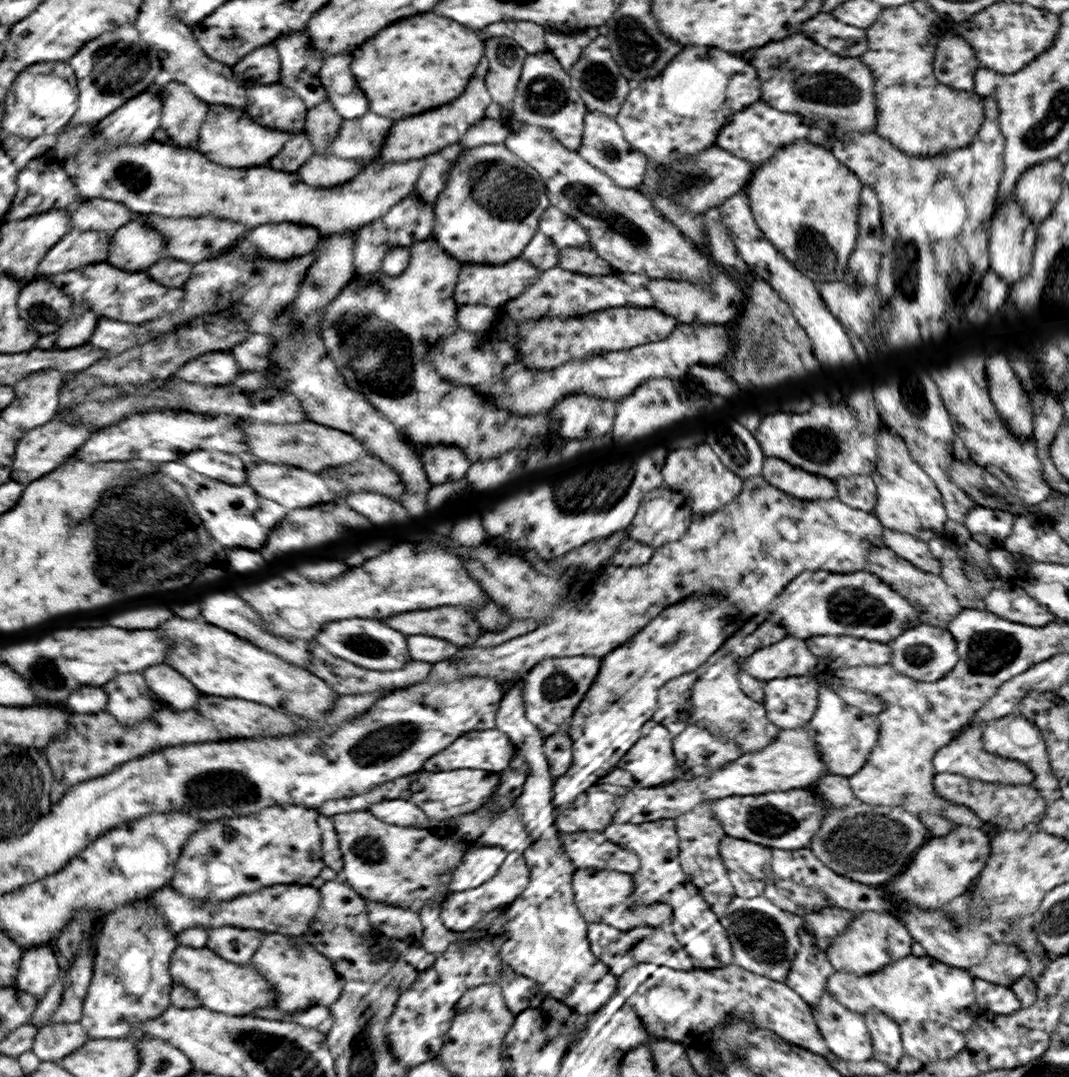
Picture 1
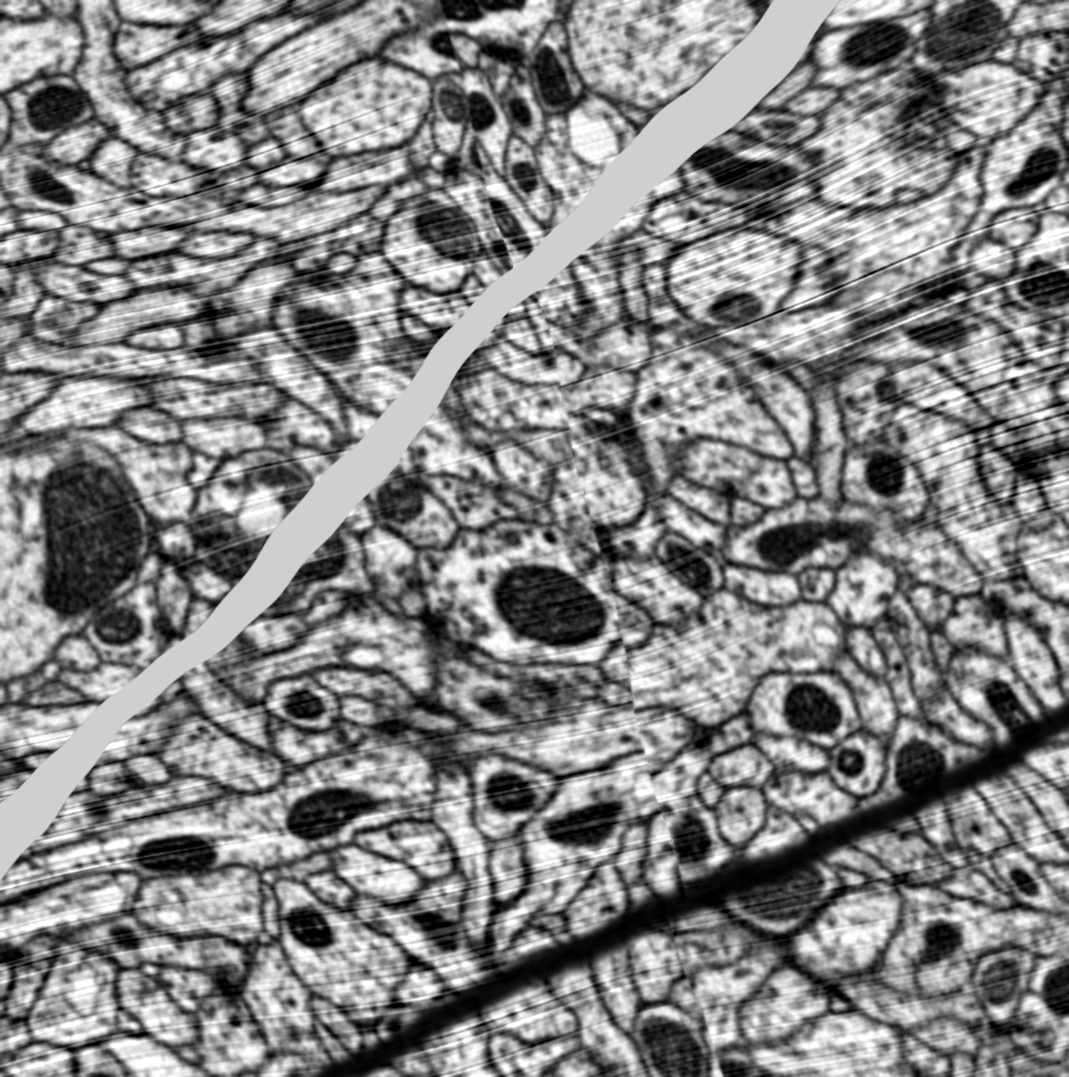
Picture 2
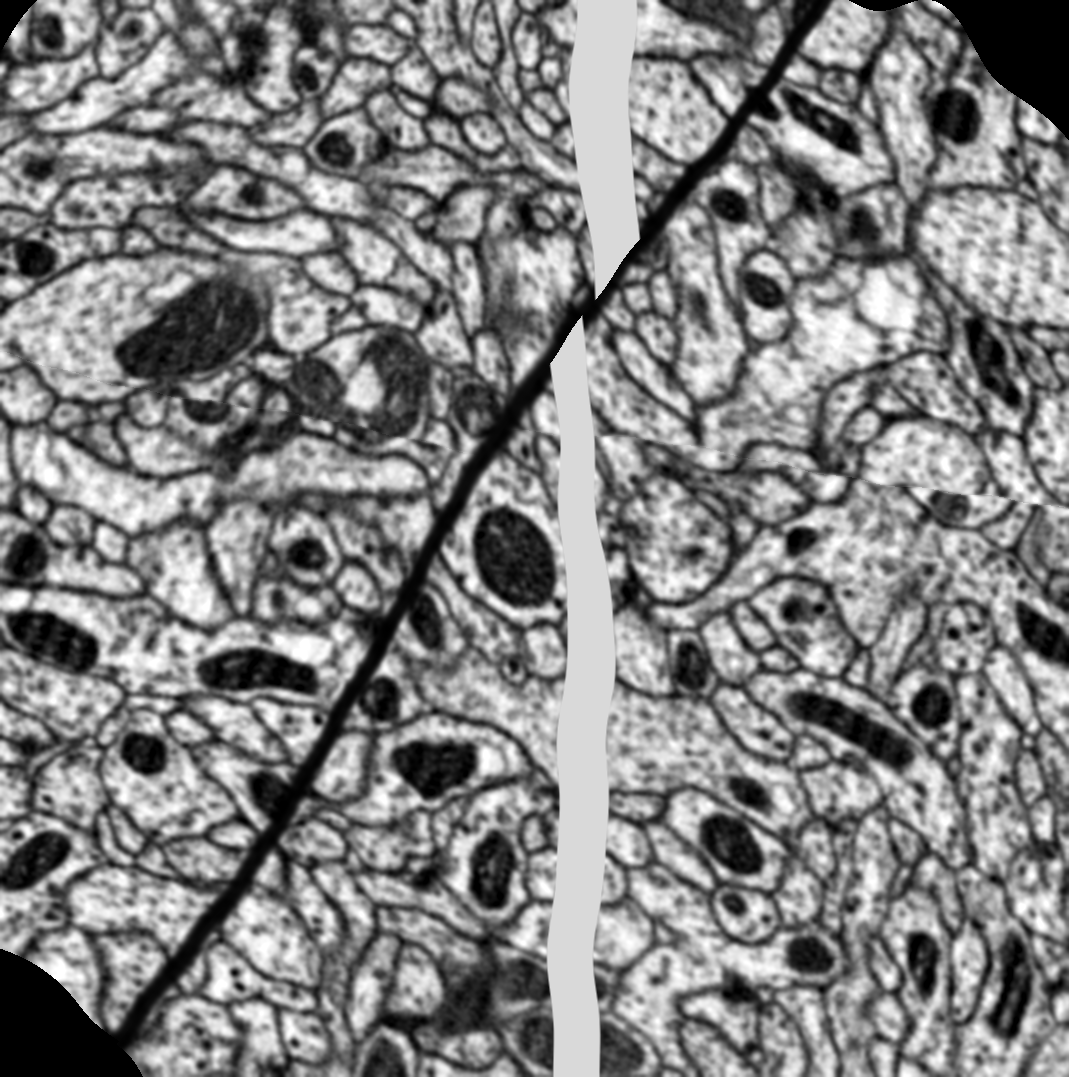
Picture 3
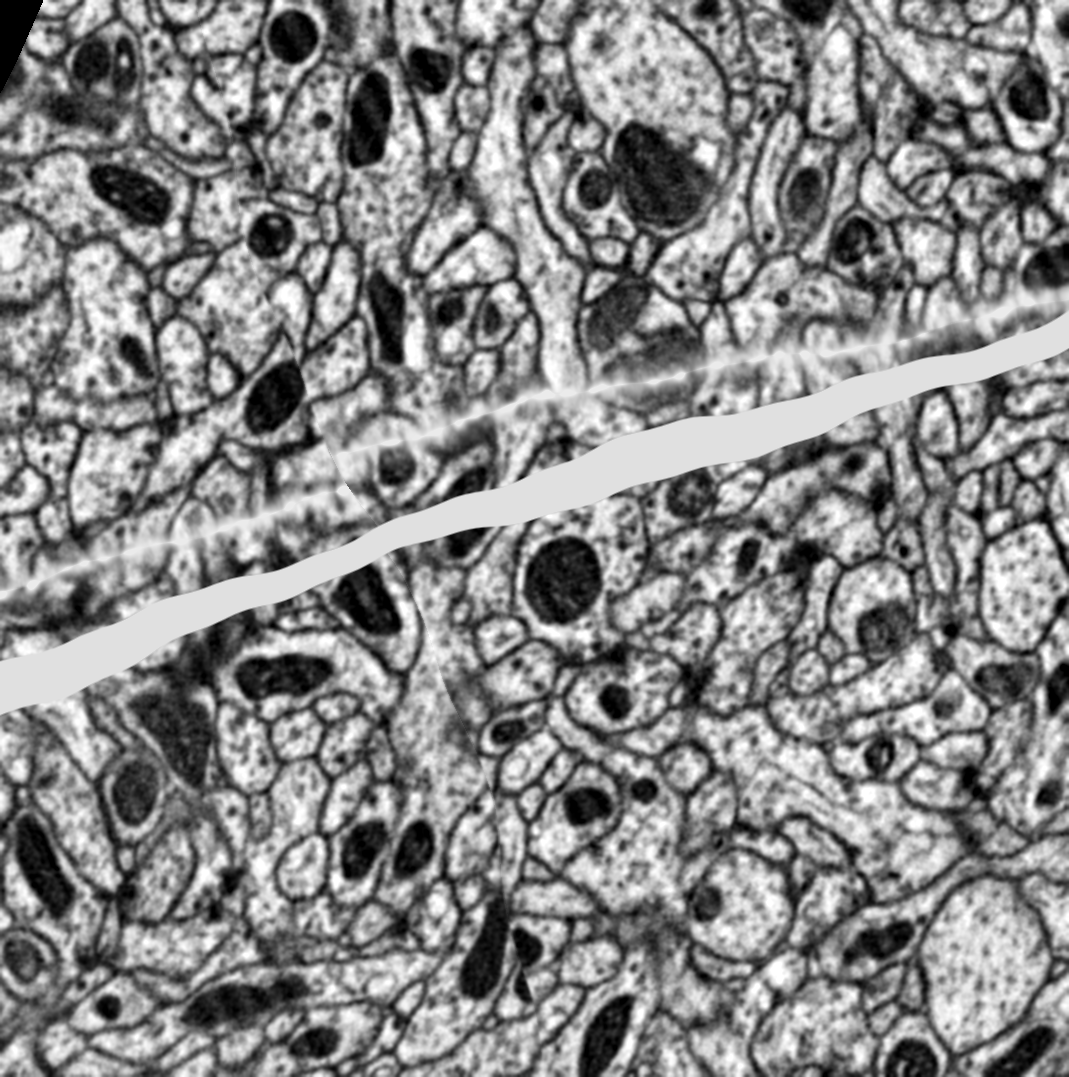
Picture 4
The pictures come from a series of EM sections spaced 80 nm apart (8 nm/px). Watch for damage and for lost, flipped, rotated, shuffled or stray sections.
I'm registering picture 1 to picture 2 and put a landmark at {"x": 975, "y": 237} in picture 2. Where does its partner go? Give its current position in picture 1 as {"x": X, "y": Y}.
{"x": 1000, "y": 208}

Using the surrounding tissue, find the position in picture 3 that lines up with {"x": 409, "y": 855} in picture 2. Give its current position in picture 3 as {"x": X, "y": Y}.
{"x": 295, "y": 737}

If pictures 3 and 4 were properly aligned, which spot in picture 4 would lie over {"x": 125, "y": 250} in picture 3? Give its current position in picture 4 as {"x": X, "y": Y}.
{"x": 737, "y": 92}

